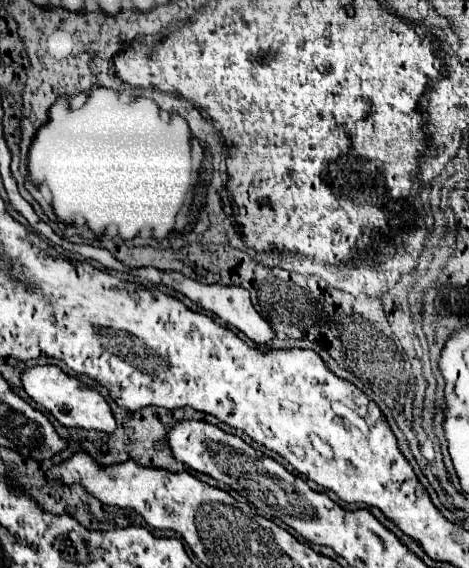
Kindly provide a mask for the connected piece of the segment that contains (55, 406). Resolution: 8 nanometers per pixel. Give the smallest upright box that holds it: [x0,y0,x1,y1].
[21,366,115,434]

